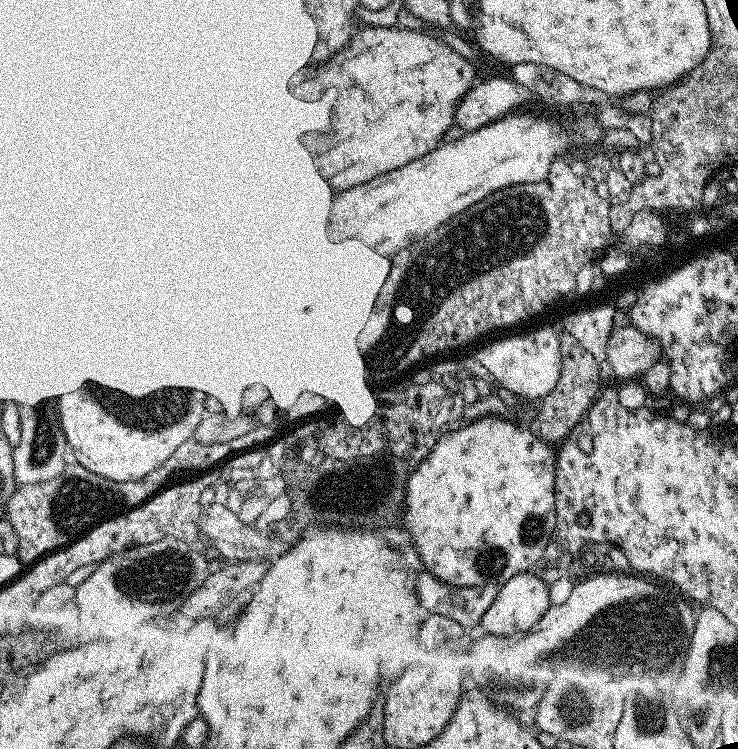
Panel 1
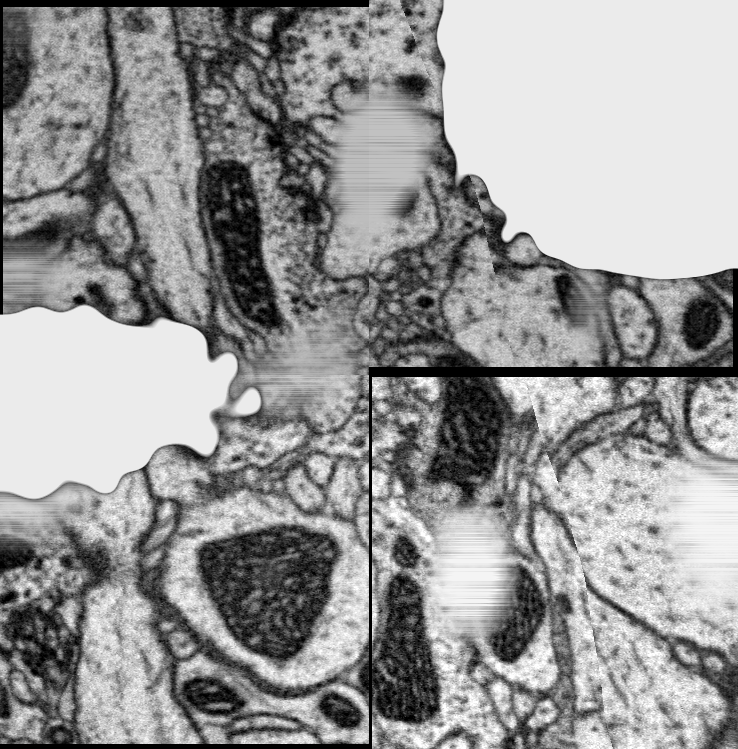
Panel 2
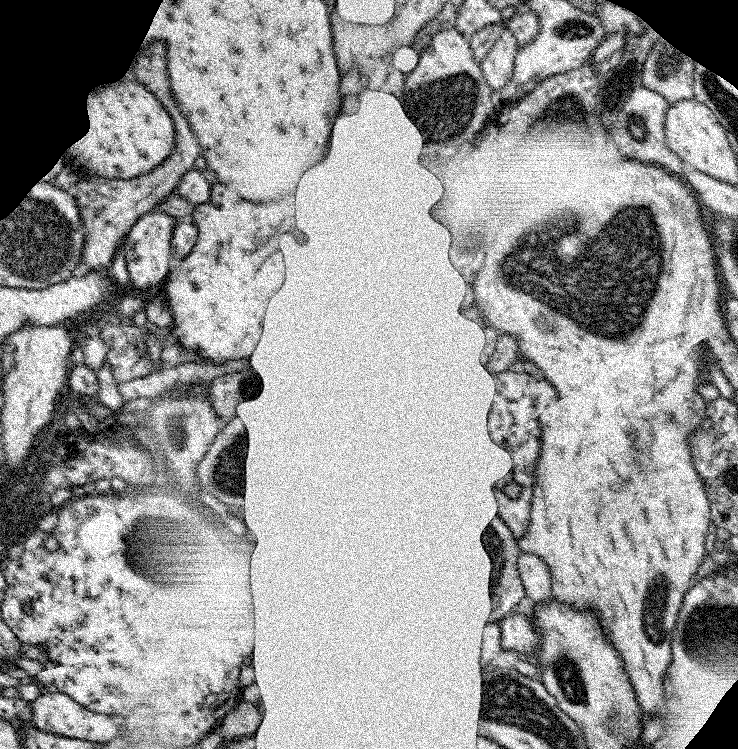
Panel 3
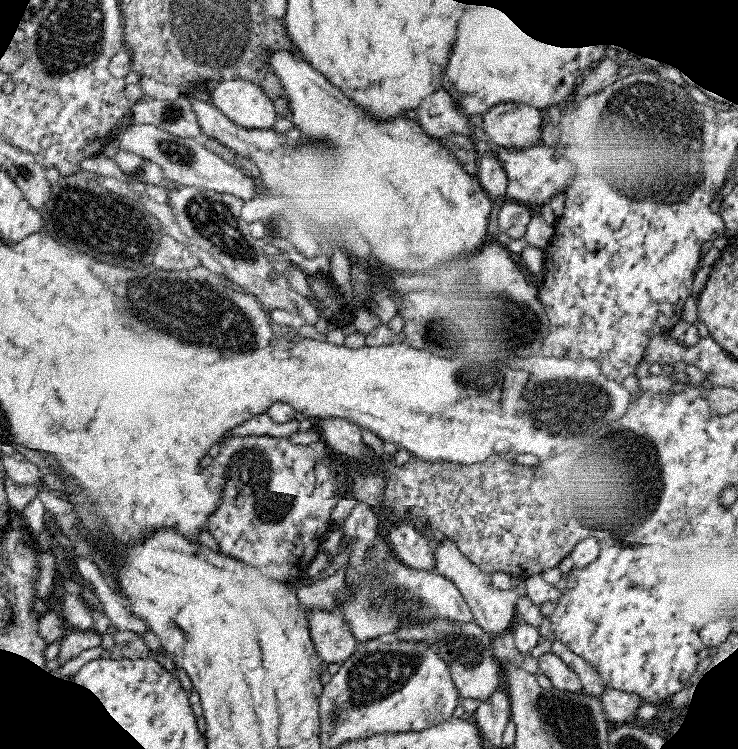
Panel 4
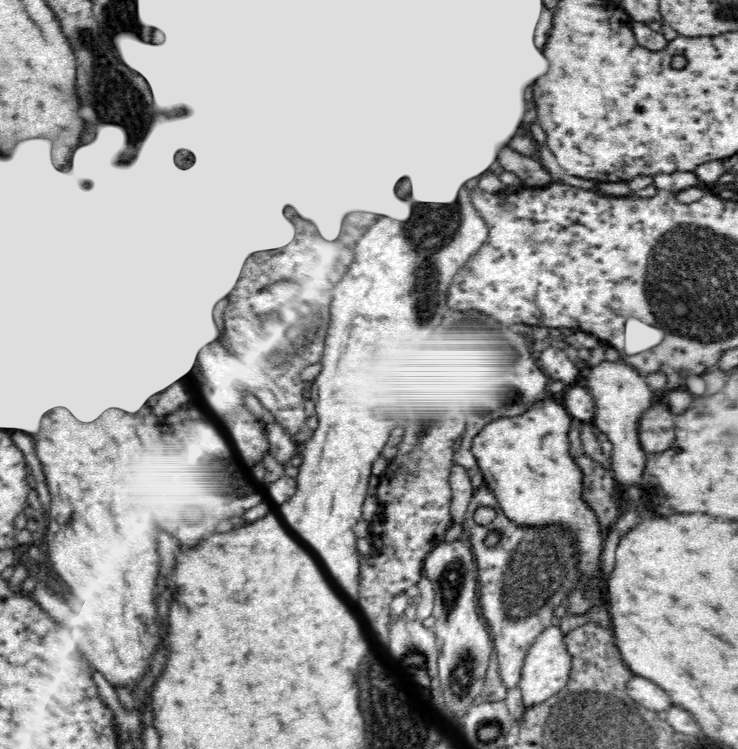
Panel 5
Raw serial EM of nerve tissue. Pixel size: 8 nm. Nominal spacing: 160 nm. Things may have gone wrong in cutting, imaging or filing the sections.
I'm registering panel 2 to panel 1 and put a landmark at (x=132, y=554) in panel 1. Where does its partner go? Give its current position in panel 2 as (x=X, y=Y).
(x=478, y=644)

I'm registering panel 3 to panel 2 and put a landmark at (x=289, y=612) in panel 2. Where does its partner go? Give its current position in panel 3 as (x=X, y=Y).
(x=614, y=246)

